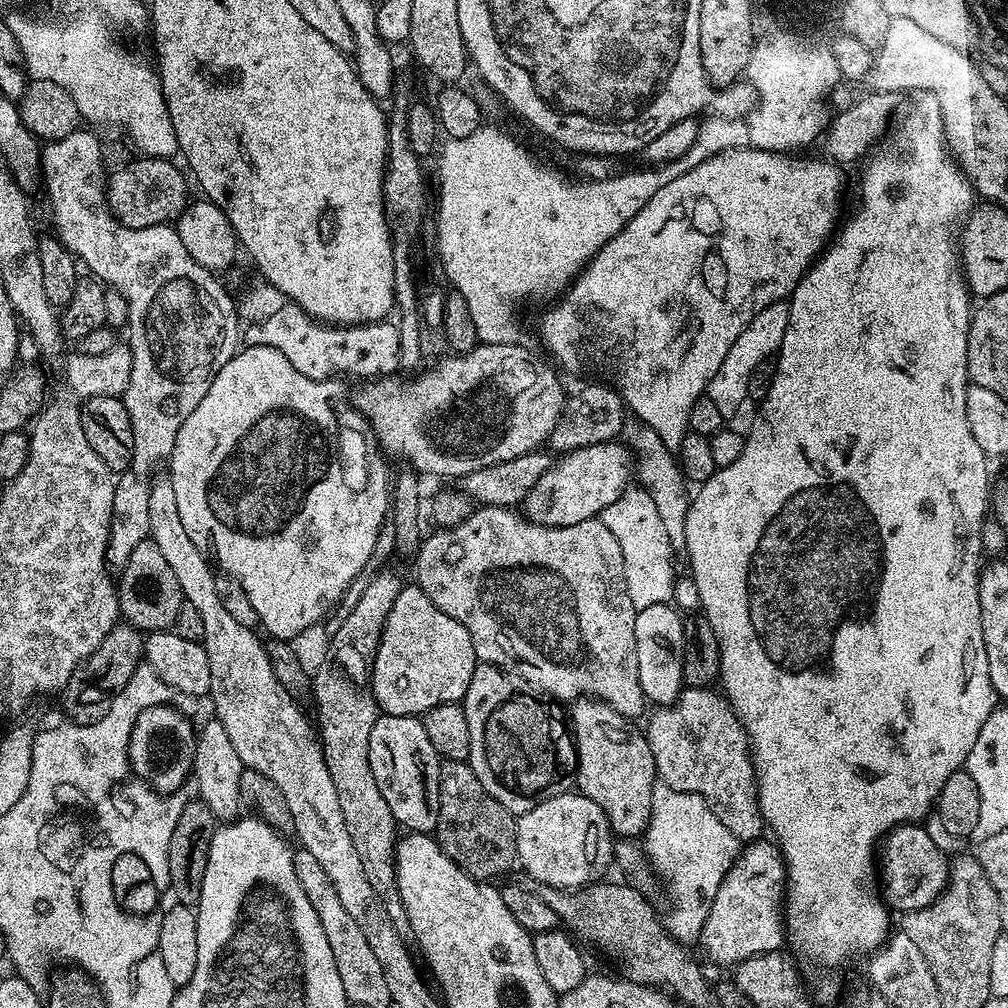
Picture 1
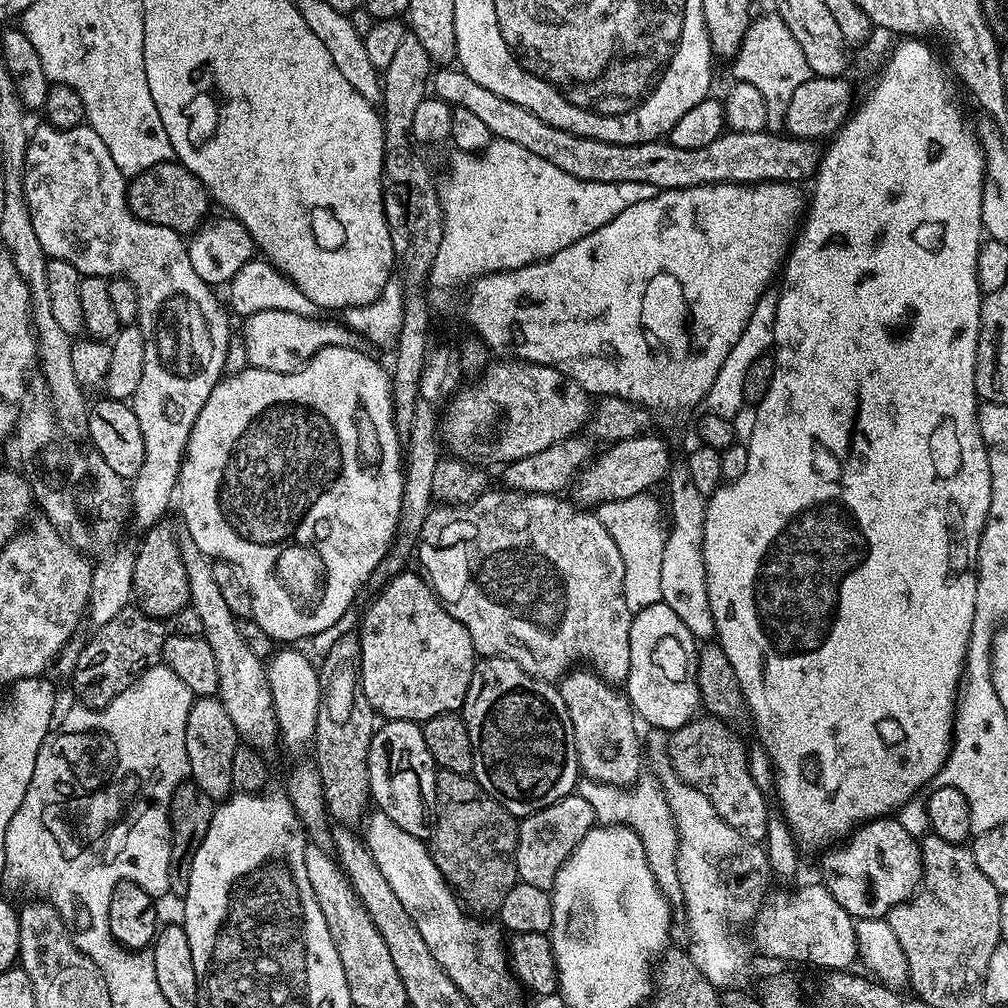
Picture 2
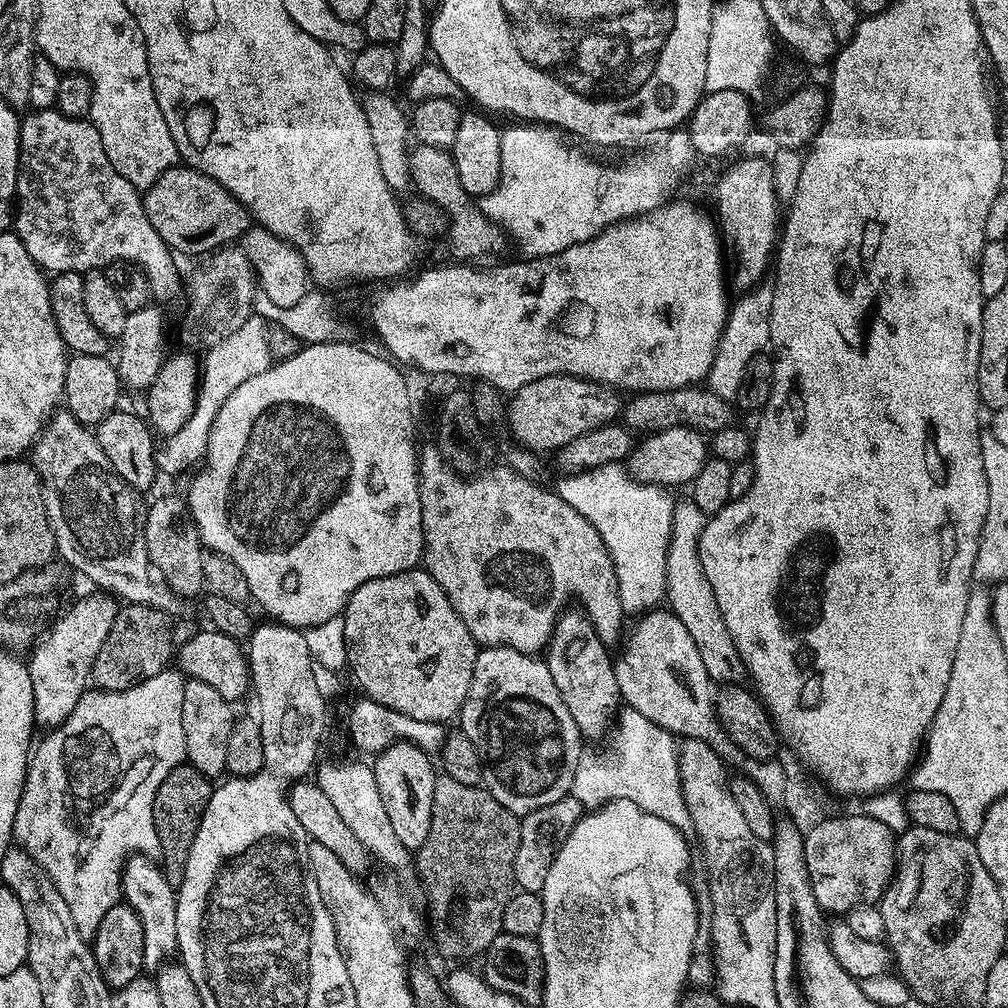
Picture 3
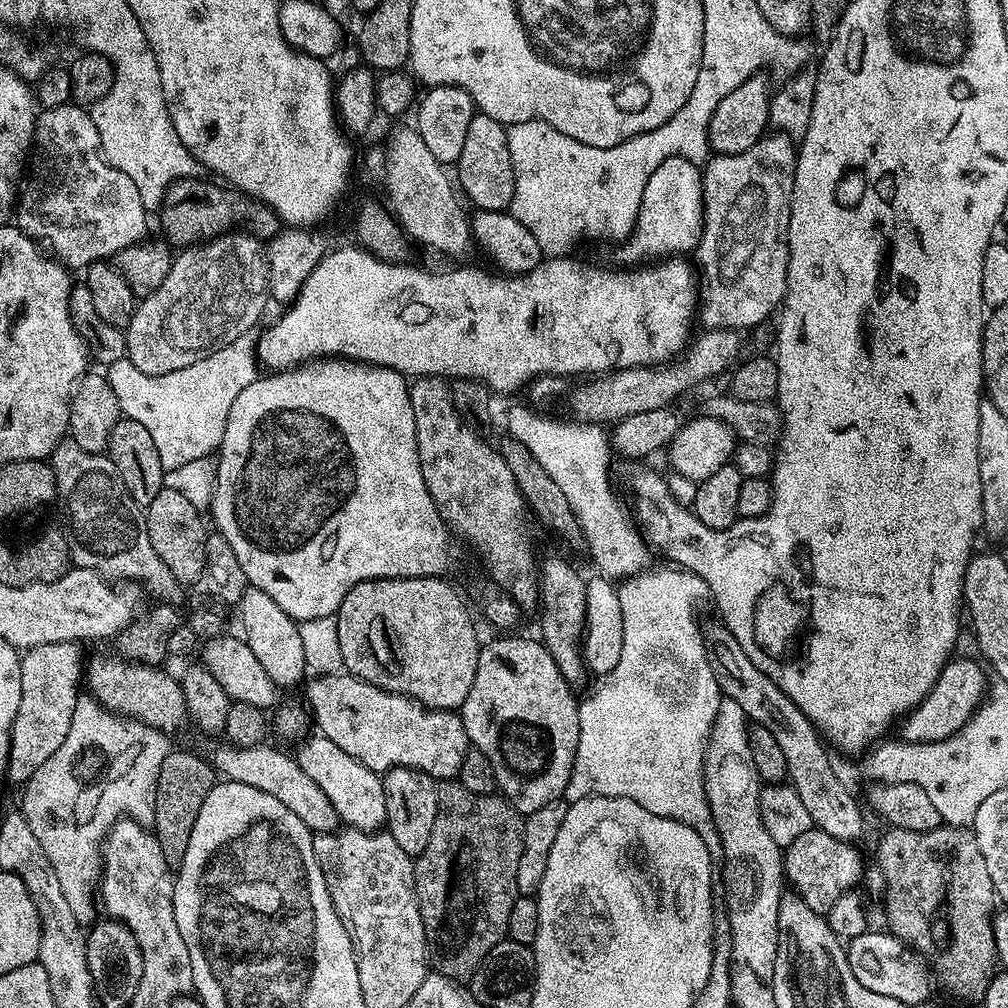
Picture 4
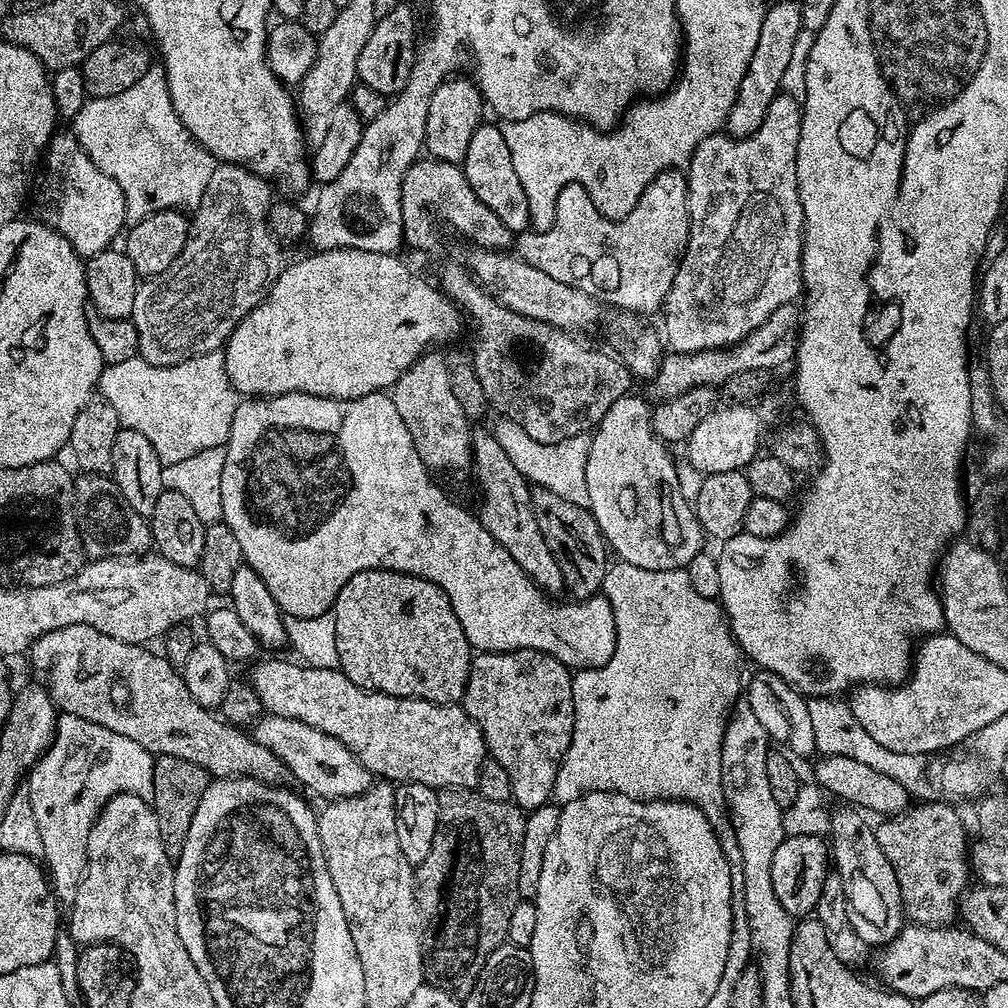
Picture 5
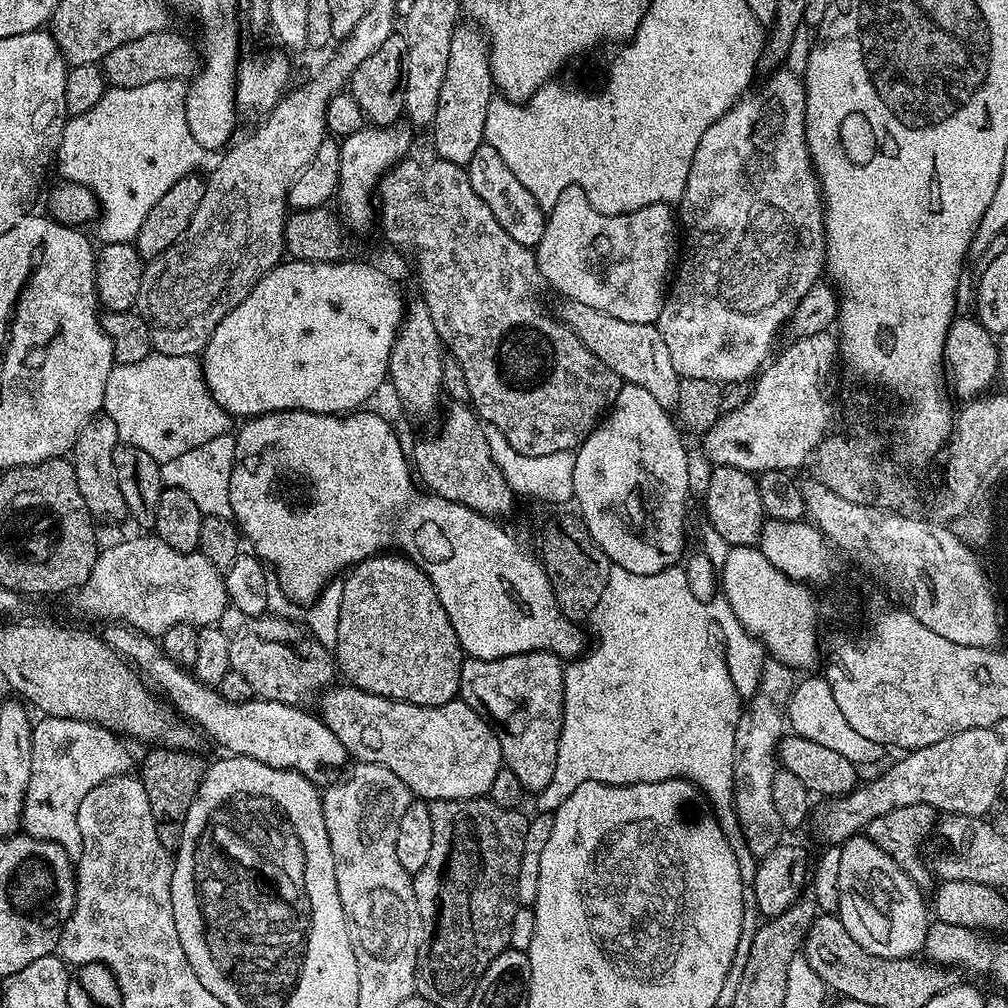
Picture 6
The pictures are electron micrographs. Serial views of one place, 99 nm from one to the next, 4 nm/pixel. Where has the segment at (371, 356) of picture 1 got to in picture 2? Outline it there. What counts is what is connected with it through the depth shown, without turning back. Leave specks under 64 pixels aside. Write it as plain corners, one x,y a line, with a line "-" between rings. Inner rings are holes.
264,310
245,317
240,339
245,346
247,363
251,367
274,373
290,373
303,367
310,357
324,348
349,348
357,345
357,334
344,323
318,319
316,316
300,316
288,310

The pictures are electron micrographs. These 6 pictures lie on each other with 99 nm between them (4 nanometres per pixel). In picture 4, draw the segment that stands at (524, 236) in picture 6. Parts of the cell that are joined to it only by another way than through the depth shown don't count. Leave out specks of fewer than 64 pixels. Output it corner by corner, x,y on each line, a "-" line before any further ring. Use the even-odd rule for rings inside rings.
483,114
472,116
462,154
454,165
454,176
458,181
459,191
465,197
468,195
476,203
477,209
498,212
511,209
514,198
514,166
510,162
507,127

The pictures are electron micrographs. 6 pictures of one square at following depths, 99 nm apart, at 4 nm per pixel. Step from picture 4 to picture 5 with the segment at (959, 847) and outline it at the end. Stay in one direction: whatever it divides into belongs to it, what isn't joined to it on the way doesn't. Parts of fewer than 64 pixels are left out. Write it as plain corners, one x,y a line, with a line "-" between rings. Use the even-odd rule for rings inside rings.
920,804
875,825
878,846
894,866
904,899
904,914
911,923
942,928
957,919
965,892
969,891
970,839
964,820
948,804

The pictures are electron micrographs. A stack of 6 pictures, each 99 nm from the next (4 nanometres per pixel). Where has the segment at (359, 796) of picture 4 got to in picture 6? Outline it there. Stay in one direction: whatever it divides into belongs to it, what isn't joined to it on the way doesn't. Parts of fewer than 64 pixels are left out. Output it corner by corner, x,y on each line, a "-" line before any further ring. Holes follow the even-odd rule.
119,622
109,623
105,628
108,629
102,632
103,639
112,645
112,649
119,656
124,657
144,677
145,681
167,703
171,704
185,720
195,724
207,739
209,736
214,743
221,744
225,748
223,750
225,753
234,756
249,756
260,762
266,762
275,768
292,768
298,774
302,774
307,778
311,784
317,786
327,786
333,783
341,775
345,765
349,763
348,751
344,749
342,742
338,742
335,734
325,726
323,719
319,715
311,716
308,710
303,707
282,704
277,700
253,698
246,702
228,702
226,698
220,696
215,687
202,683
187,667
173,662
153,637

